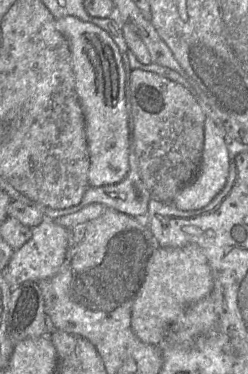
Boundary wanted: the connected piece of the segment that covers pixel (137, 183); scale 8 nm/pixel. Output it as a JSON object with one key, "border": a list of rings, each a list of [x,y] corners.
{"border":[[[130,112],[128,118],[128,126],[131,132],[131,144],[129,148],[129,170],[126,177],[116,184],[109,184],[100,187],[93,187],[89,186],[82,199],[81,202],[78,204],[80,205],[80,209],[93,203],[99,203],[107,207],[107,209],[113,209],[120,213],[124,213],[128,216],[133,218],[143,218],[147,215],[148,203],[151,198],[150,192],[144,185],[141,175],[140,169],[138,164],[138,158],[135,153],[134,144],[132,142],[132,135],[133,135],[133,120],[130,119]]]}

